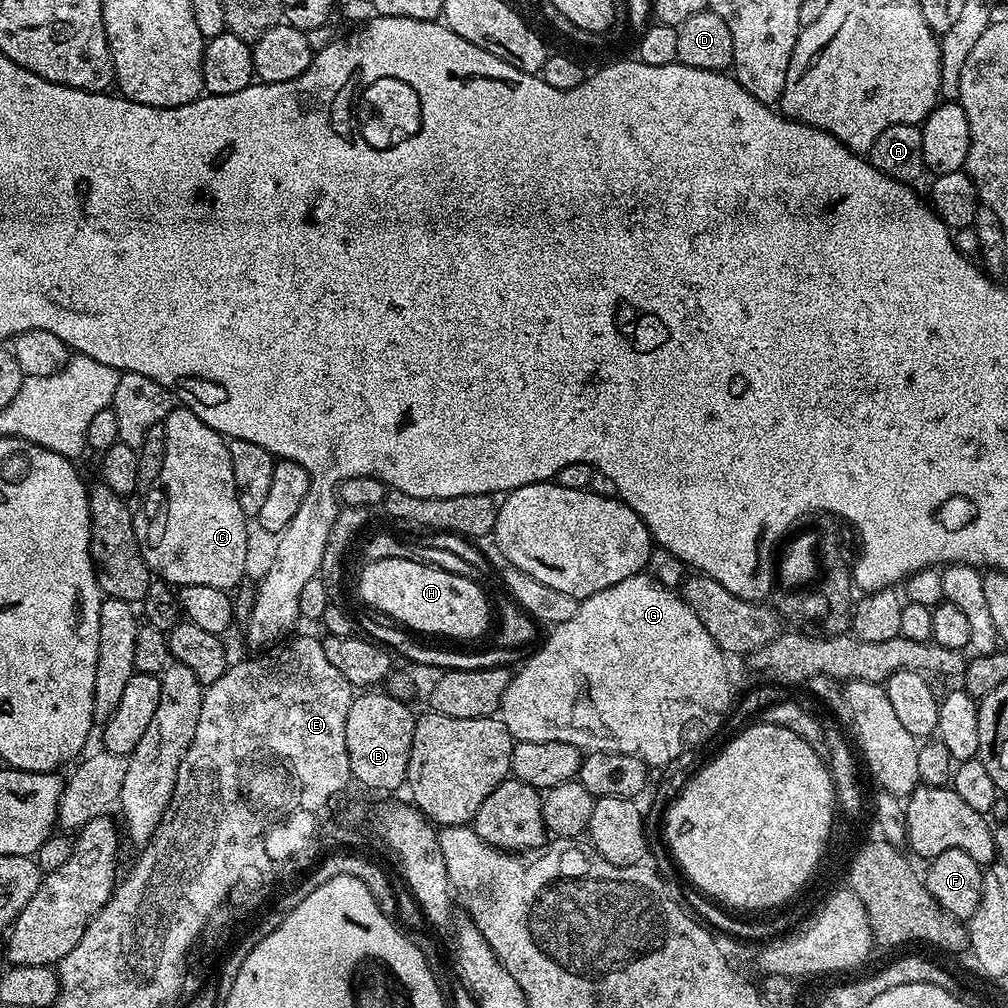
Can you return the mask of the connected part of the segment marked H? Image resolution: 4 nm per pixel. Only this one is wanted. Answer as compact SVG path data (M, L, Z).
M382 558L363 565L360 596L372 608L385 612L397 625L413 633L453 636L456 640L476 640L490 628L490 604L477 581L458 578L446 570L406 562L406 558Z

